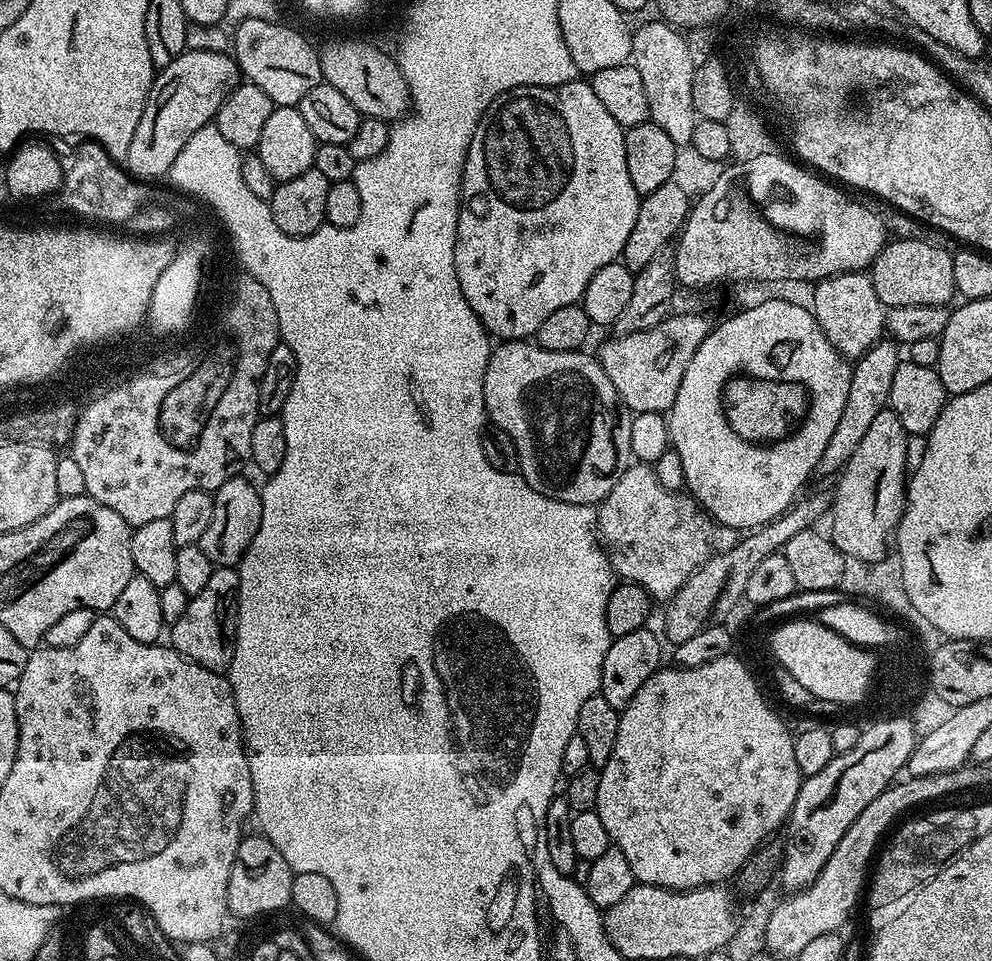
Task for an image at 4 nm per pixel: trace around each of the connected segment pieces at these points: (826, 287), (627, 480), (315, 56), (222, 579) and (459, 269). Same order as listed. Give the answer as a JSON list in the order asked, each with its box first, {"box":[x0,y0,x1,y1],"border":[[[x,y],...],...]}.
[{"box":[810,272,886,361],"border":[[[843,272],[825,280],[815,281],[810,307],[822,334],[849,361],[859,360],[870,346],[874,346],[885,335],[884,317],[886,309],[874,291],[871,275],[864,272]]]},{"box":[596,462,714,602],"border":[[[634,462],[618,478],[614,490],[598,505],[596,526],[599,539],[612,563],[612,571],[621,581],[642,586],[648,595],[664,602],[674,595],[714,552],[714,521],[687,491],[666,490],[658,482],[655,467],[648,462]]]},{"box":[230,18,322,108],"border":[[[250,18],[235,25],[230,36],[230,48],[247,83],[270,94],[273,105],[290,108],[299,105],[300,100],[322,82],[320,52],[312,49],[311,42],[298,29],[278,21],[276,18]]]},{"box":[170,567,239,673],"border":[[[213,567],[206,587],[189,599],[186,614],[170,625],[171,647],[184,659],[201,664],[206,670],[227,673],[236,649],[236,599],[239,593],[239,571],[236,568]]]},{"box":[454,78,642,342],"border":[[[574,78],[569,84],[559,84],[553,88],[518,88],[501,96],[480,119],[468,147],[464,177],[460,179],[460,217],[454,246],[454,266],[462,294],[466,294],[466,302],[470,302],[474,314],[478,314],[484,323],[484,329],[500,342],[535,337],[542,322],[546,322],[554,310],[577,303],[583,297],[586,286],[590,286],[590,278],[594,278],[602,266],[617,263],[623,257],[626,238],[630,238],[630,230],[634,230],[634,221],[638,218],[642,197],[634,190],[634,182],[630,182],[630,170],[626,170],[625,129],[614,122],[606,106],[602,106],[591,83],[584,81],[583,84],[580,80],[584,81]]]}]

